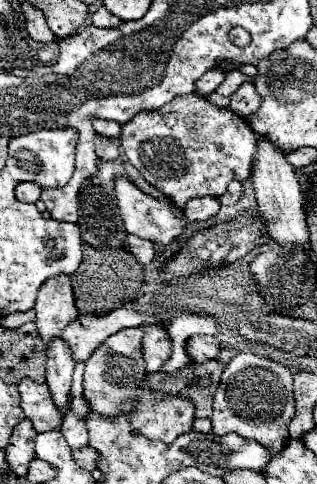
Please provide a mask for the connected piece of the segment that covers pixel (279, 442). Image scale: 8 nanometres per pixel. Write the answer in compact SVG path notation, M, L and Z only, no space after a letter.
M238 353L224 369L220 387L214 395L212 425L216 435L236 431L242 437L264 443L272 453L278 453L288 443L288 423L294 415L292 373L286 365L254 353Z

